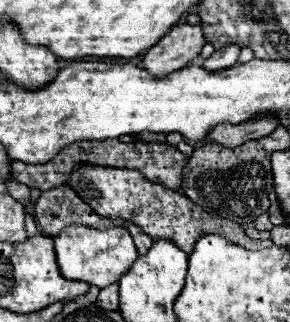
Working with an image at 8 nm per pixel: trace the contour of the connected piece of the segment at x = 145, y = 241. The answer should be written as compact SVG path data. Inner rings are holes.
M125 223L125 227L129 229L129 233L131 233L131 237L133 237L135 245L137 245L139 255L145 255L145 253L149 251L149 247L153 245L153 239L147 237L143 231L139 231L139 227L135 227L135 225L131 225L131 223Z

